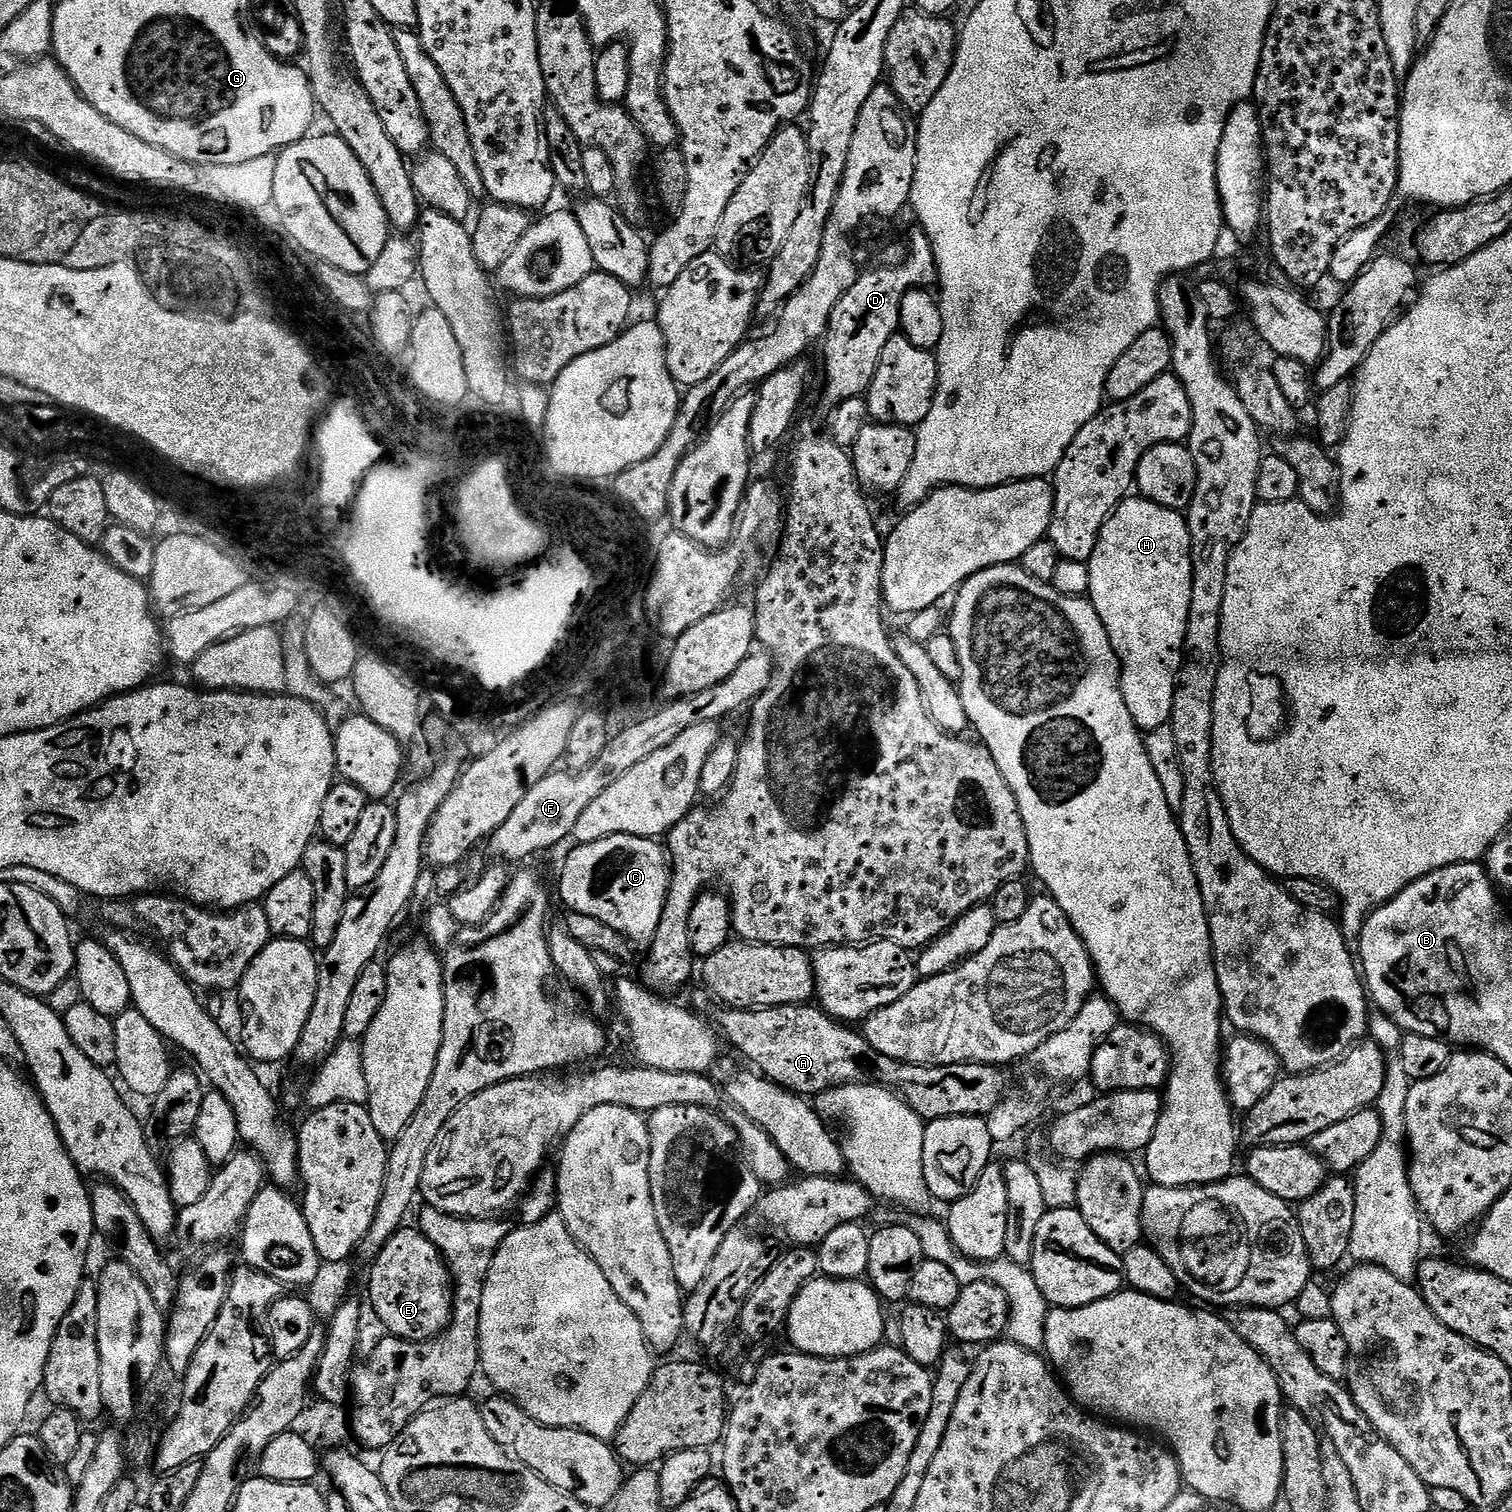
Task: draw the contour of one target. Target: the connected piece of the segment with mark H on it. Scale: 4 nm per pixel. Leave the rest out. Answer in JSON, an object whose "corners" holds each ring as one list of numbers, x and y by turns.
{"corners":[[1139,494,1129,495,1115,510,1112,517,1104,523,1098,534,1098,546,1094,546,1094,554,1087,562,1090,570,1090,590,1087,599,1092,601,1094,610,1098,610,1098,618,1102,618,1102,626,1106,626,1106,634,1110,634,1110,642,1120,660,1120,689,1126,702,1126,710,1130,710,1130,718,1145,733,1154,731,1156,727,1167,725,1172,719,1174,706,1174,690,1178,670,1184,661,1184,639,1186,638,1186,622,1190,618,1190,586,1192,585,1192,547,1190,546,1190,530,1183,511,1167,508,1153,500,1146,500]]}

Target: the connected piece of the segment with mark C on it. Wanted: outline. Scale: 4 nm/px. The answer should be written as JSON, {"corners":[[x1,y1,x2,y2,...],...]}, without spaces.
{"corners":[[614,834,598,842,576,844,573,849,560,872,560,896,565,909,606,922,633,945,651,944,672,881,672,865,665,845,651,836]]}

